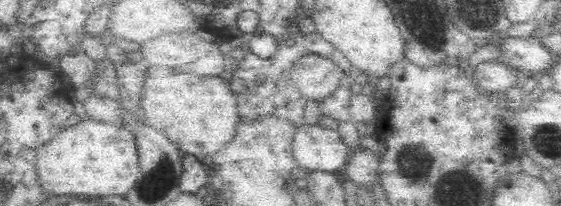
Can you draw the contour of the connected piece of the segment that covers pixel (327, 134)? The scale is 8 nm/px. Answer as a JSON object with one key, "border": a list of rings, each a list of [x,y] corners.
{"border":[[[334,123],[297,127],[293,143],[294,162],[299,168],[342,175],[349,168],[352,149],[344,143]]]}

